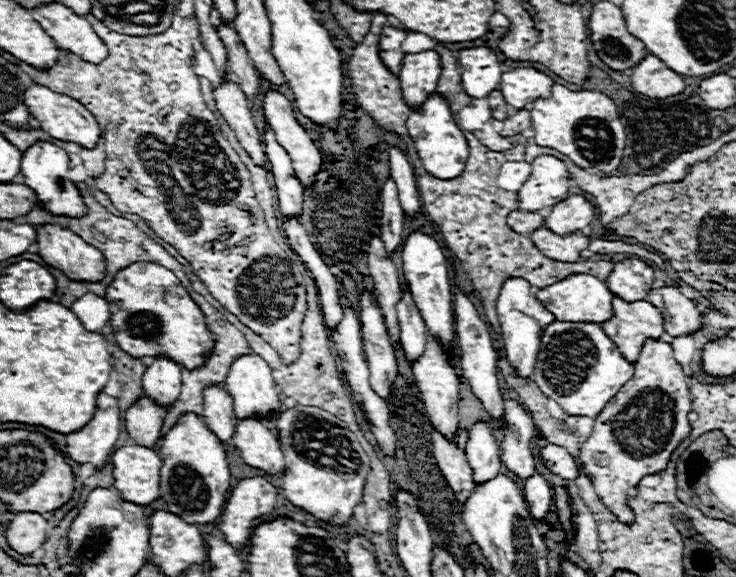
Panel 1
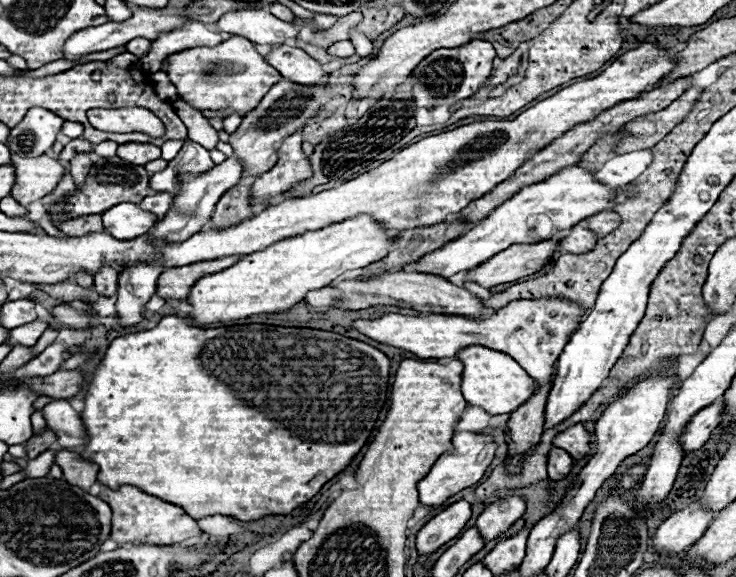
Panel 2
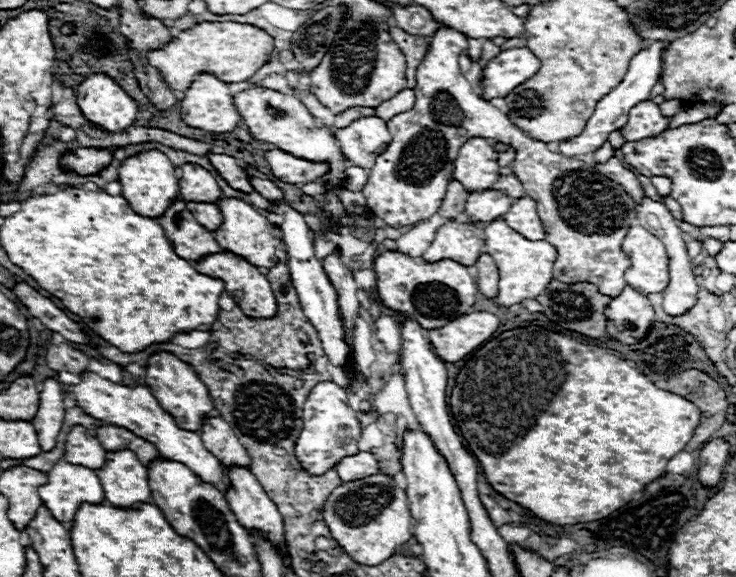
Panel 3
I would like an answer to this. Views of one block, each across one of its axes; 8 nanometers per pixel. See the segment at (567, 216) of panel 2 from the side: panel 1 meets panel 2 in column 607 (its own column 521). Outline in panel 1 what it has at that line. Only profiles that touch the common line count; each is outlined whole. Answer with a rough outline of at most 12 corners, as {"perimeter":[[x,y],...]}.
{"perimeter":[[538,156],[518,208],[540,212],[568,198],[562,160]]}

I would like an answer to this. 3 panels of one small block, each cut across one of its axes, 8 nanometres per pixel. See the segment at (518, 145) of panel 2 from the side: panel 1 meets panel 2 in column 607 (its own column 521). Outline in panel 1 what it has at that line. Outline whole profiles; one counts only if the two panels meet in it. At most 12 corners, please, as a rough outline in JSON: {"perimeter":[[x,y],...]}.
{"perimeter":[[534,68],[502,74],[500,92],[514,110],[550,96],[552,84]]}

